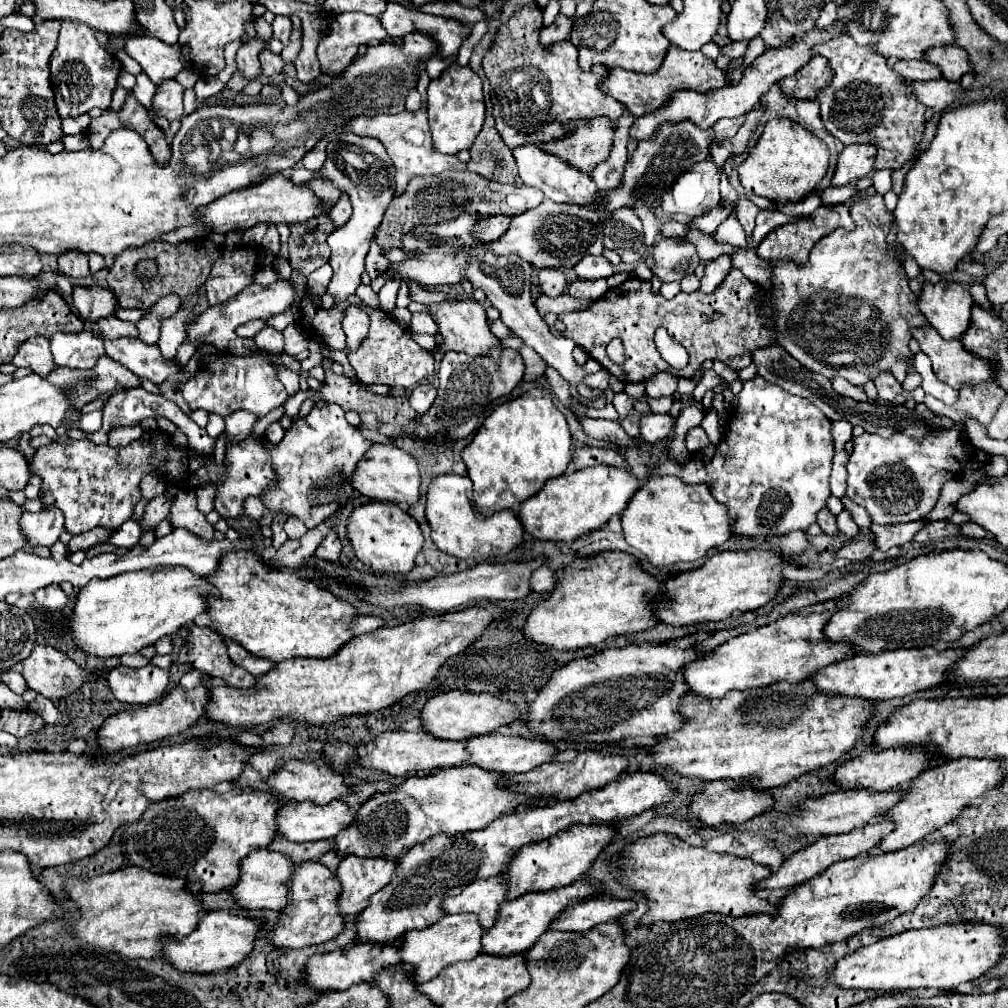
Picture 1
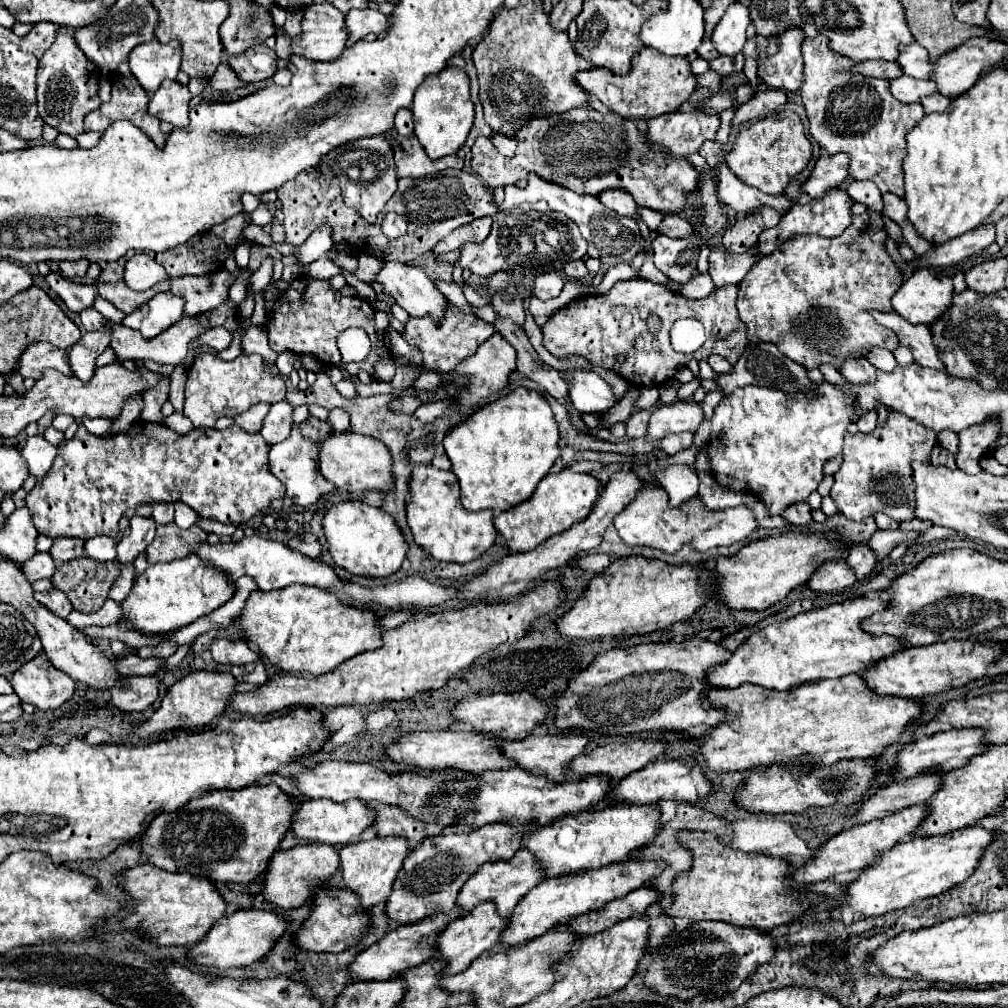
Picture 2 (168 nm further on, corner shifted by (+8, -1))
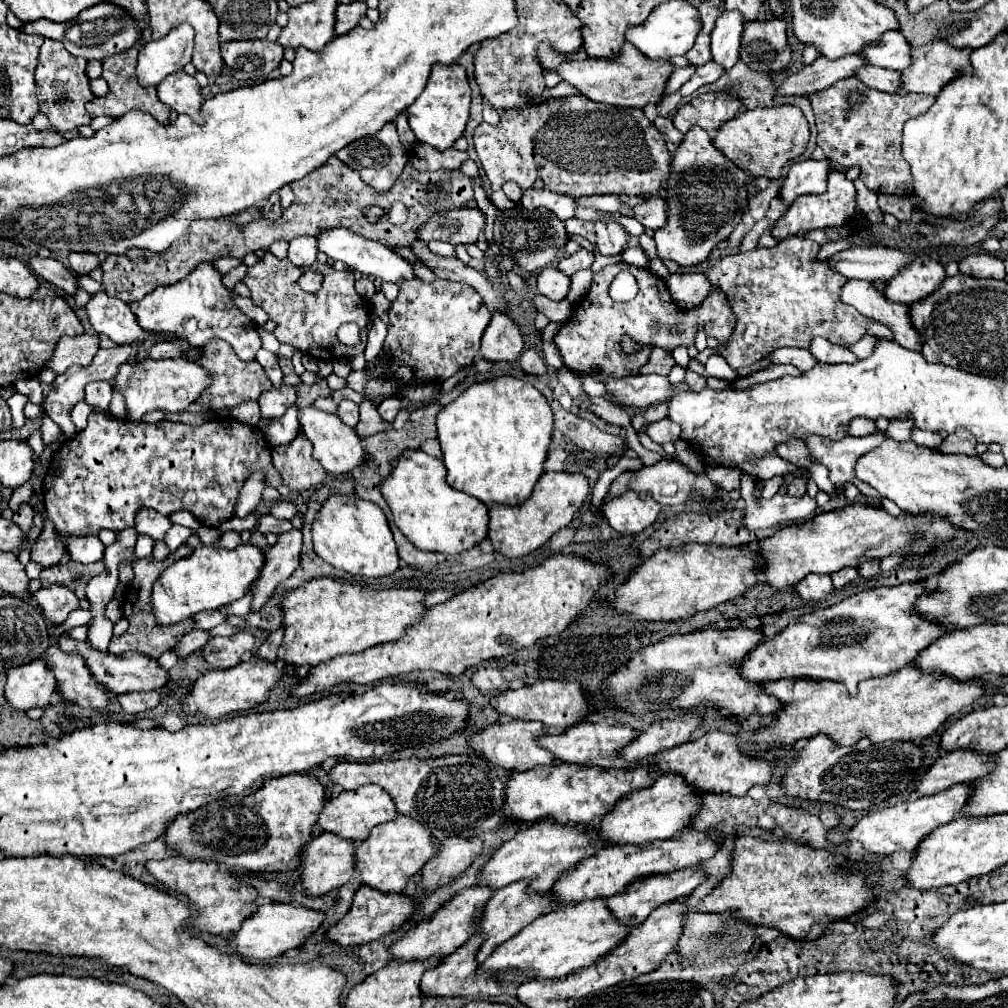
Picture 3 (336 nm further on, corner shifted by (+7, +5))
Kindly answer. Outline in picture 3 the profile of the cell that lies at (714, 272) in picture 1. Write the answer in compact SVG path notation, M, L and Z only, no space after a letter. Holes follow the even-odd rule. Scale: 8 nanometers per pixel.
M694 271L684 275L670 275L666 279L666 285L670 289L672 299L678 303L678 307L694 307L704 295L710 291L710 283L706 273Z

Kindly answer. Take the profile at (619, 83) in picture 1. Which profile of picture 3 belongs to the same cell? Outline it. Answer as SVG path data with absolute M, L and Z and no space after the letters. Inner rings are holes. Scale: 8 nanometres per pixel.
M542 43L538 47L538 59L544 69L556 69L564 81L574 85L588 99L620 107L644 107L646 103L660 103L666 83L674 71L670 61L648 59L644 53L632 47L632 43L624 43L622 53L616 59L588 57L584 61L566 61L566 57L552 51L548 43Z

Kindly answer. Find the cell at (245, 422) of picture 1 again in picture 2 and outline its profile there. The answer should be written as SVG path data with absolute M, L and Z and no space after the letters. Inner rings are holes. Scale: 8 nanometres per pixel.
M259 403L253 405L249 411L241 413L239 417L235 417L235 423L239 427L243 427L247 433L257 433L263 425L263 417L269 413L269 405L267 403Z

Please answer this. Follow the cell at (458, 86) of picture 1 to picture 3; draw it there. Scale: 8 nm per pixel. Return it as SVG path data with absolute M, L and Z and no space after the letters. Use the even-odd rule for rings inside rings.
M434 65L430 71L430 79L422 91L422 95L406 109L410 127L418 141L432 145L438 151L450 149L456 139L462 137L468 121L468 109L470 109L470 85L468 77L462 65Z

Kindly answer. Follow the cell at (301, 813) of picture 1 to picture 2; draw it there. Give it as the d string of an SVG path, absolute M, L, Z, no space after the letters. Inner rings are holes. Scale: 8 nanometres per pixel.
M309 799L299 805L299 811L295 813L293 819L293 833L299 839L311 841L311 843L327 843L335 847L345 847L361 837L361 833L373 825L377 813L371 809L365 801L359 799L349 799L345 803L335 803L331 799Z

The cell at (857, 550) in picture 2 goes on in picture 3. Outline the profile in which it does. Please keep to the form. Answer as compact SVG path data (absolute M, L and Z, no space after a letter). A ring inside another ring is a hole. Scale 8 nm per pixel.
M844 567L844 569L840 569L838 573L832 573L832 581L836 583L836 589L842 589L844 585L856 581L858 577L860 577L858 567Z

